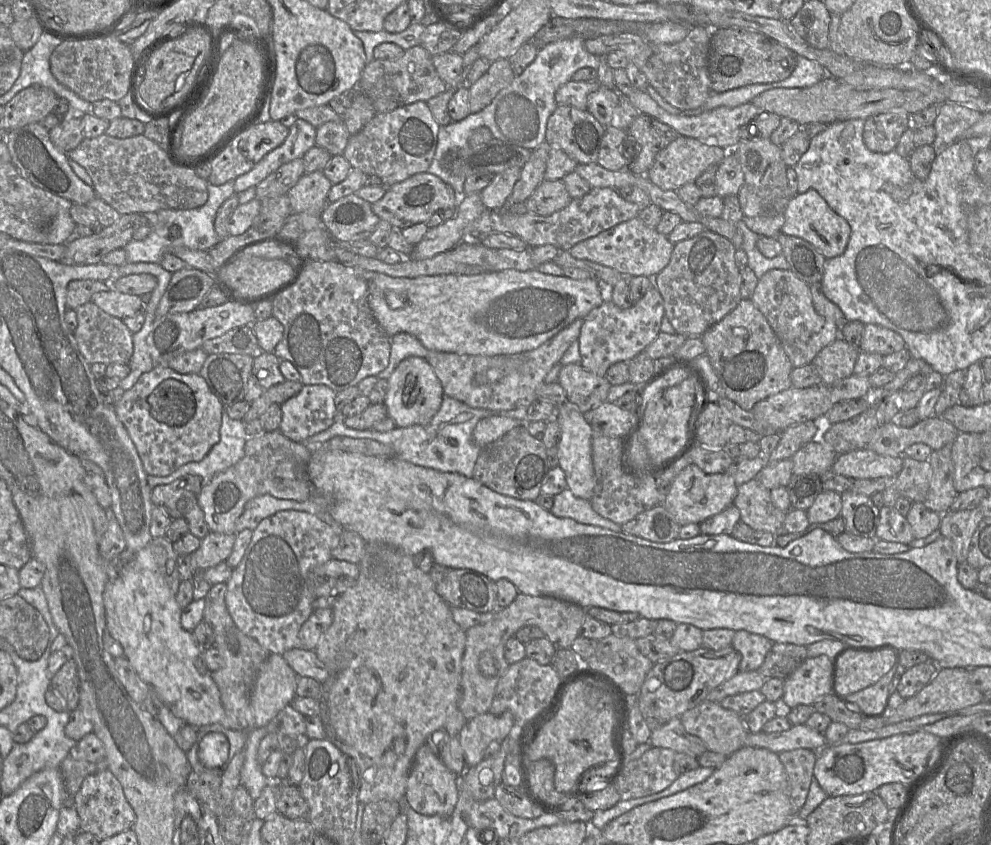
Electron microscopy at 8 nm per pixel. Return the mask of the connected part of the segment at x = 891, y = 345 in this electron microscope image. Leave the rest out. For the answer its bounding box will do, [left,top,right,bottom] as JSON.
[859,324,905,356]

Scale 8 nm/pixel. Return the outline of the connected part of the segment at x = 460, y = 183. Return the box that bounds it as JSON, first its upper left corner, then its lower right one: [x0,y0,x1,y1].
[426,37,601,198]

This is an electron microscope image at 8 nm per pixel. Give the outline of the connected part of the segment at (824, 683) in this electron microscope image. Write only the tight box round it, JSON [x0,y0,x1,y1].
[782,655,834,707]

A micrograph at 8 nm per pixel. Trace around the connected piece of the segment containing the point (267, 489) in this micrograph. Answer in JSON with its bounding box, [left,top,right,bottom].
[197,430,312,535]

